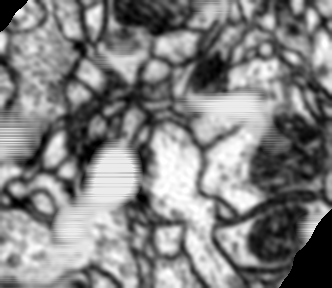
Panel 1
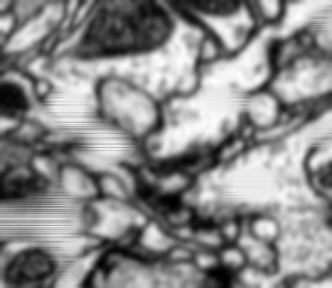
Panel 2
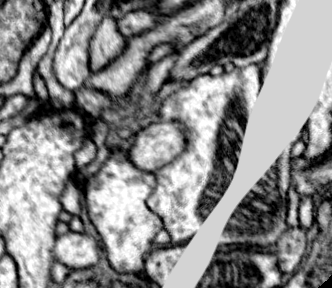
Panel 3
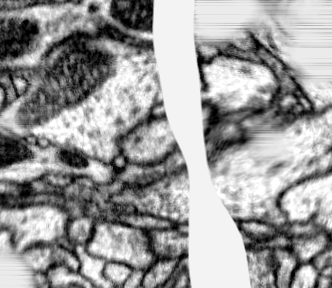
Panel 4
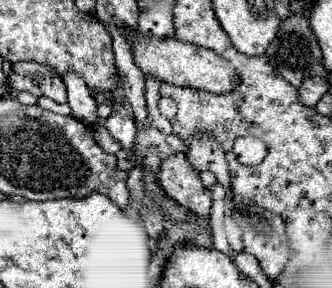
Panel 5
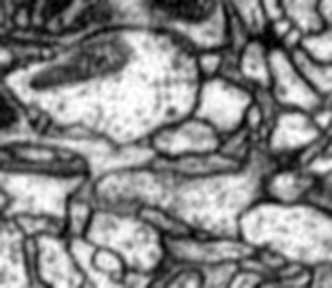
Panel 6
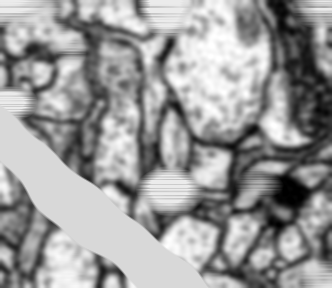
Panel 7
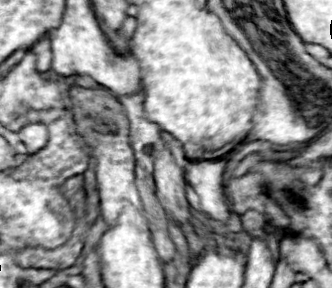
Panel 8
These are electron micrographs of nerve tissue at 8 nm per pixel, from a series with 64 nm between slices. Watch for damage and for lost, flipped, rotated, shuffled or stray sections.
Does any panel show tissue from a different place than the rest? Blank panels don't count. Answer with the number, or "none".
5

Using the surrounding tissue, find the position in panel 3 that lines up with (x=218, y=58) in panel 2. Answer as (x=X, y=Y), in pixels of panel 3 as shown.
(x=152, y=239)

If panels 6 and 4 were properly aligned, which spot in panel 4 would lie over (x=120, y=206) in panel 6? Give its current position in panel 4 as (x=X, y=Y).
(x=123, y=219)

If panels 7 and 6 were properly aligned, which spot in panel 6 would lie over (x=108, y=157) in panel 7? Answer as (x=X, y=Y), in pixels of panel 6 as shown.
(x=207, y=216)

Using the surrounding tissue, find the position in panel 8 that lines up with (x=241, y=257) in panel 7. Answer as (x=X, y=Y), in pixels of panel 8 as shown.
(x=267, y=282)

